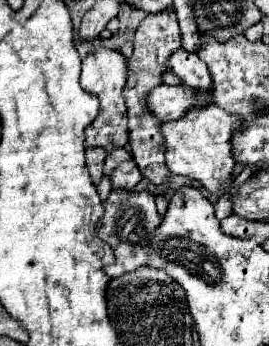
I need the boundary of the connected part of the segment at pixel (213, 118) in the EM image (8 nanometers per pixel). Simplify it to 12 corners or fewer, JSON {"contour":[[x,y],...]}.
{"contour":[[208,103],[160,125],[166,165],[208,191],[232,183],[240,119]]}

